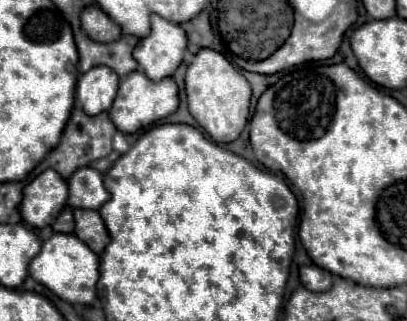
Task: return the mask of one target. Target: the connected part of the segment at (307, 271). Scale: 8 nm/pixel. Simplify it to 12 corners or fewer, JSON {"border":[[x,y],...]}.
{"border":[[317,265],[299,269],[301,283],[309,291],[327,291],[331,273]]}

